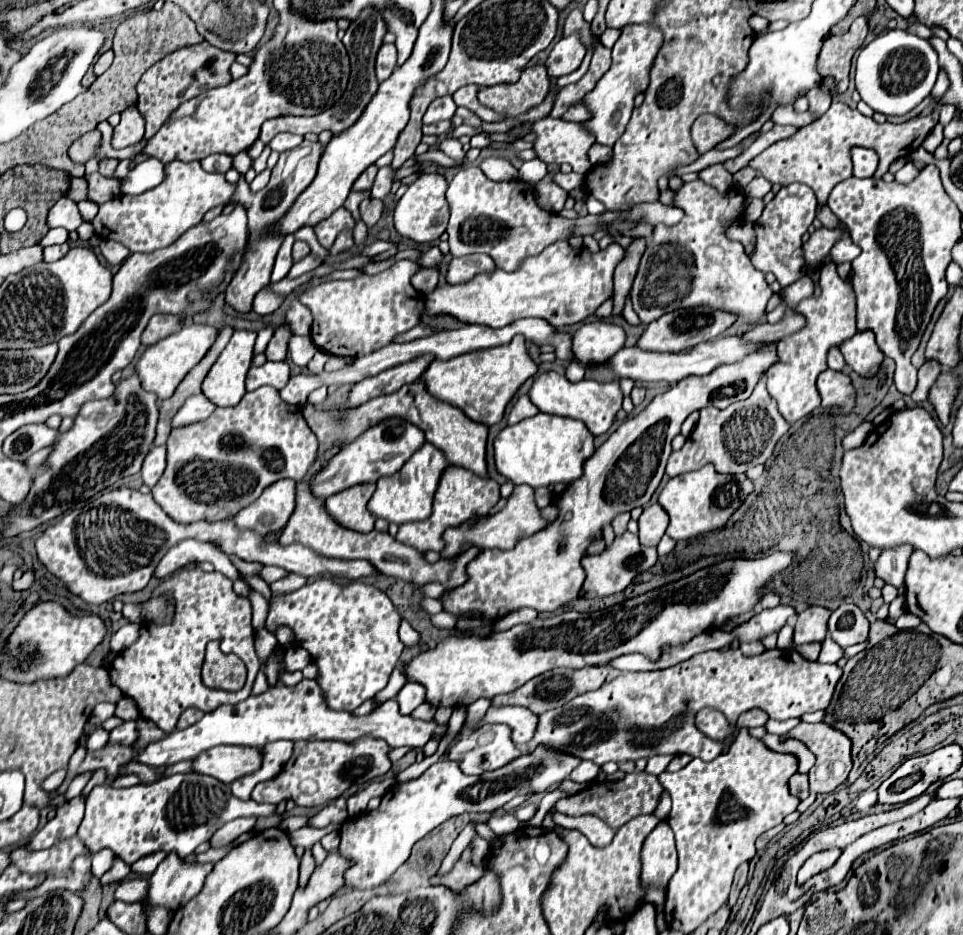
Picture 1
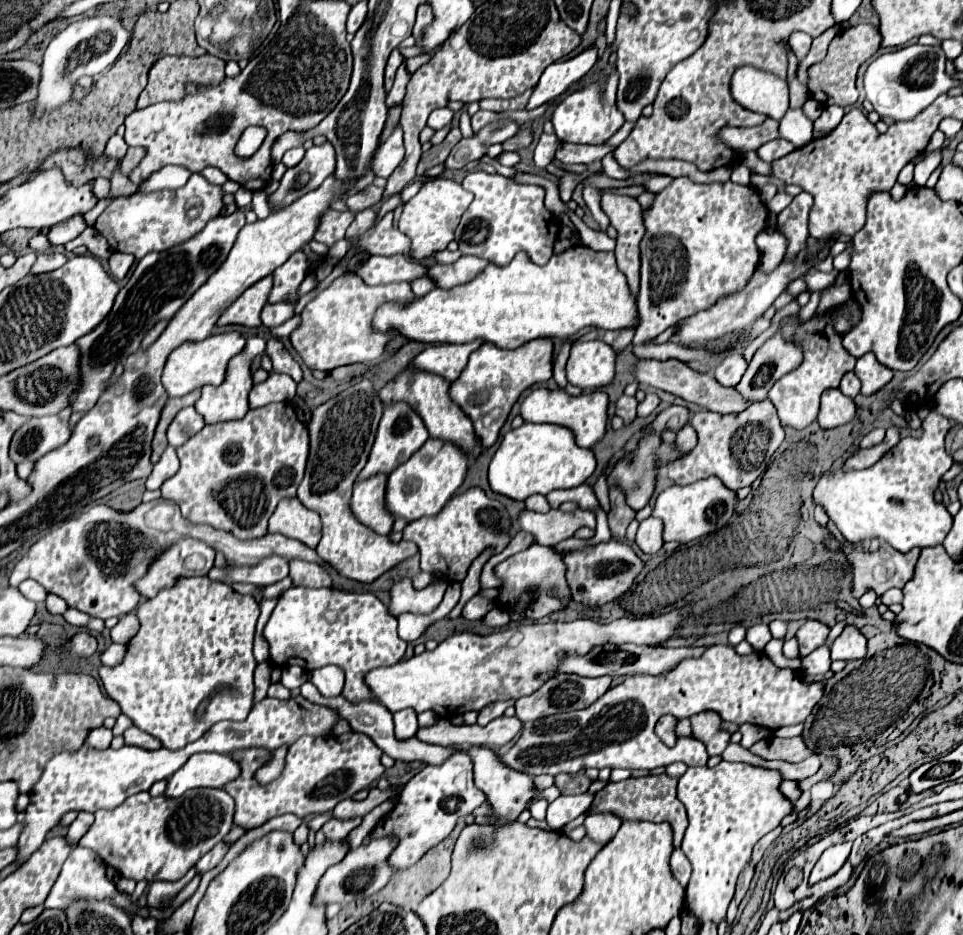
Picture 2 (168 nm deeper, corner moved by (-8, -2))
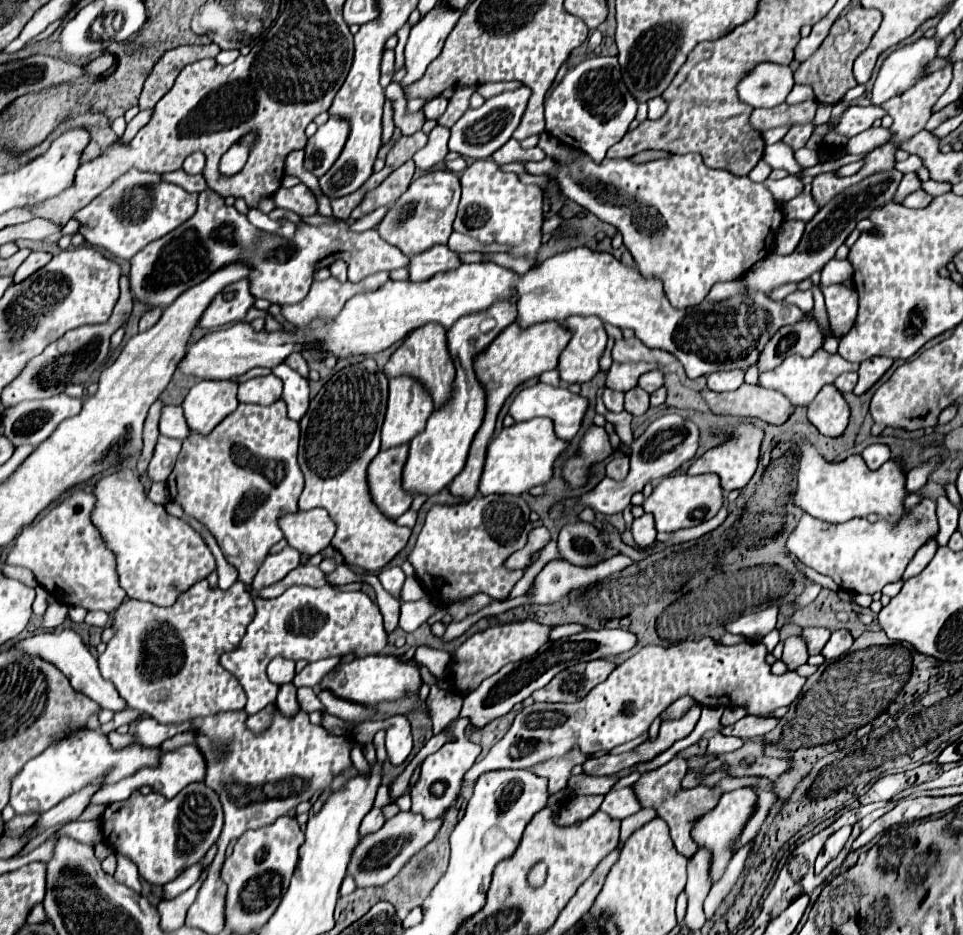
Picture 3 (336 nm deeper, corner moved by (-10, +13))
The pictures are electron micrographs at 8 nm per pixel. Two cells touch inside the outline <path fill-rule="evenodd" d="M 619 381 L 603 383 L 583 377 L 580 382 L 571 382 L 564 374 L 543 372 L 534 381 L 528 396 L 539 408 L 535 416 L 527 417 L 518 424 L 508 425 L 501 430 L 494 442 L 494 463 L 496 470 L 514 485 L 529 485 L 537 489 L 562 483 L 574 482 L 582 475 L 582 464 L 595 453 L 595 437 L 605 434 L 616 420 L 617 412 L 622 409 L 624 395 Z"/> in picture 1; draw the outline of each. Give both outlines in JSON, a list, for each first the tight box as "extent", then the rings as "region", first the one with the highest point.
[{"extent":[528,371,624,437],"region":[[[555,371],[543,372],[534,381],[528,396],[540,412],[584,422],[587,429],[597,437],[611,428],[617,412],[622,409],[624,395],[619,384],[618,380],[603,383],[586,377],[580,382],[571,382],[564,374]]]},{"extent":[494,411,595,489],"region":[[[539,411],[535,416],[527,417],[518,424],[508,425],[501,430],[494,442],[494,463],[497,467],[496,470],[505,479],[512,481],[514,485],[529,485],[534,489],[541,487],[550,488],[552,485],[559,483],[567,485],[582,475],[582,464],[595,453],[594,440],[595,435],[587,429],[587,425],[584,425],[584,422]]]}]

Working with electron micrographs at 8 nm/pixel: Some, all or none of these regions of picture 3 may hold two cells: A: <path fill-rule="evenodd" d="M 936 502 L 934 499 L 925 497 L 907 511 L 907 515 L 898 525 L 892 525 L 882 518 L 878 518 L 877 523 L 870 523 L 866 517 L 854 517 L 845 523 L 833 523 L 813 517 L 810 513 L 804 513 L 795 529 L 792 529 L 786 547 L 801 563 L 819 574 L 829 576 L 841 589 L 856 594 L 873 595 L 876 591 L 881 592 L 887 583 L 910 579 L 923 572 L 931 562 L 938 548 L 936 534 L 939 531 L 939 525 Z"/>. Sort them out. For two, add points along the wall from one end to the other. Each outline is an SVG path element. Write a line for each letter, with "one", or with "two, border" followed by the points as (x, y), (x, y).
A: two, border (935, 536), (930, 537), (916, 551), (908, 562), (902, 579)

